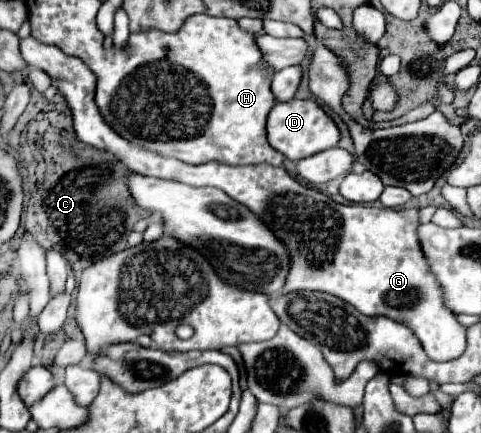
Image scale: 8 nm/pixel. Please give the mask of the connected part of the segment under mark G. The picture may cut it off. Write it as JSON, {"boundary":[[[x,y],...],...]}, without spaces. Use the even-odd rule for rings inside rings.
{"boundary":[[[35,38],[21,42],[21,56],[29,68],[33,66],[49,72],[51,84],[59,94],[63,94],[73,114],[73,128],[83,144],[115,154],[119,162],[123,162],[129,170],[143,176],[175,180],[191,186],[215,186],[235,202],[247,206],[271,230],[275,230],[275,236],[283,240],[289,252],[289,276],[283,288],[285,294],[319,290],[339,296],[365,316],[387,316],[395,322],[407,324],[407,328],[411,328],[421,340],[431,360],[453,360],[463,354],[465,326],[461,326],[455,314],[443,306],[441,288],[431,276],[417,240],[415,230],[419,226],[419,218],[415,208],[391,210],[375,206],[337,204],[325,194],[301,186],[281,166],[227,166],[219,162],[187,166],[175,158],[133,146],[131,142],[115,134],[101,118],[93,102],[95,74],[91,74],[79,58],[71,58],[57,46],[41,44]]]}

